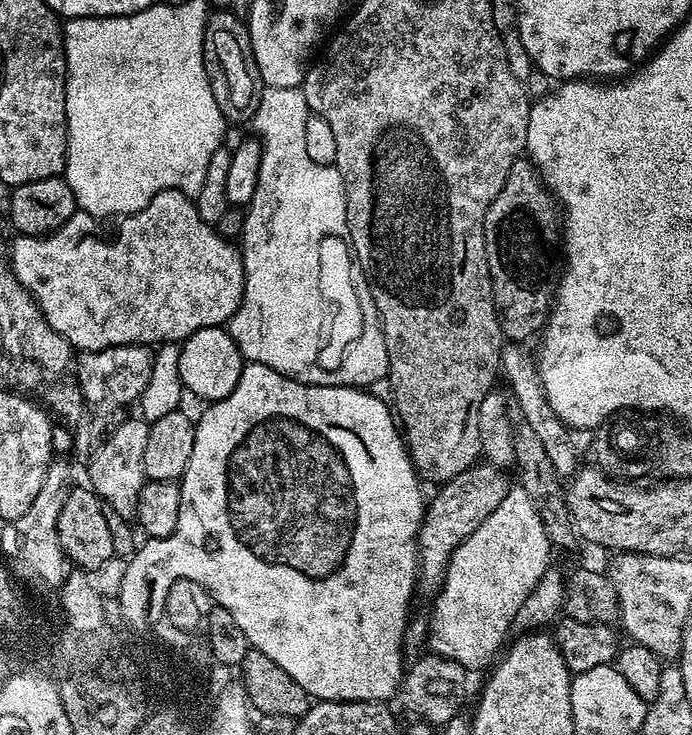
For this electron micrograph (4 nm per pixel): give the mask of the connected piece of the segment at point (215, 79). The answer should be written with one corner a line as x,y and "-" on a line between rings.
213,11
209,15
208,26
204,30
204,69
225,121
229,125
247,125
260,101
262,69
256,61
256,50
248,37
245,21
235,12

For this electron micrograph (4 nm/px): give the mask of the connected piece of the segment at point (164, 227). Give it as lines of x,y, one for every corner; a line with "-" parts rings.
168,188
164,192
160,192
142,211
125,215
119,221
120,229
117,230
116,237
109,244
96,233
96,224
98,224
97,217
91,216
89,212
77,210
58,231
51,235
44,237
20,234
14,237
16,239
13,240
12,244
10,243
8,248
12,272
22,282
24,288
35,297
43,316
50,322
51,328
58,330
72,345
73,349
85,353
102,351
109,345
159,346
168,341
183,342
203,328
219,328
227,325
232,315
239,310
244,290
241,249
235,243
234,245
227,244
216,233
217,229
213,225
207,224
200,217
193,197
189,193
180,192
176,188

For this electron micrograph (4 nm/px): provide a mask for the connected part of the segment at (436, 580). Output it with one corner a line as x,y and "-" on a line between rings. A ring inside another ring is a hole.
469,470
458,474
441,487
444,489
433,500
431,497
427,501
418,537
418,588
421,593
440,592
456,548
468,537
475,537
482,522
493,514
502,498
506,498
510,487
510,481
504,477
506,475
475,476
474,473
475,471

